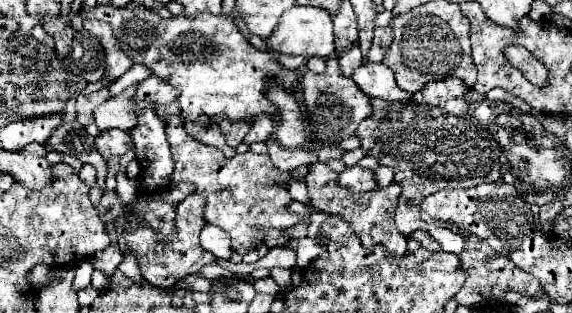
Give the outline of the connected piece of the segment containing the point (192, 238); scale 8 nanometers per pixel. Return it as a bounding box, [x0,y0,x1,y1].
[125,194,215,288]

